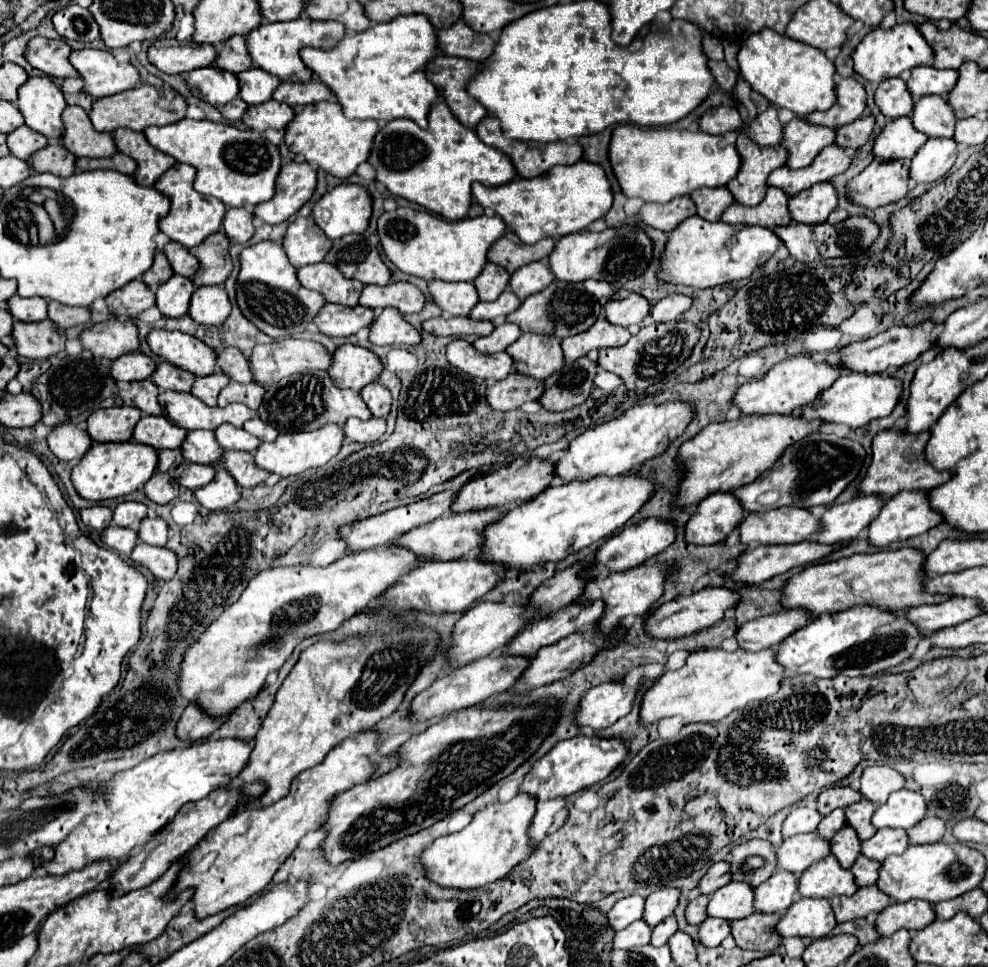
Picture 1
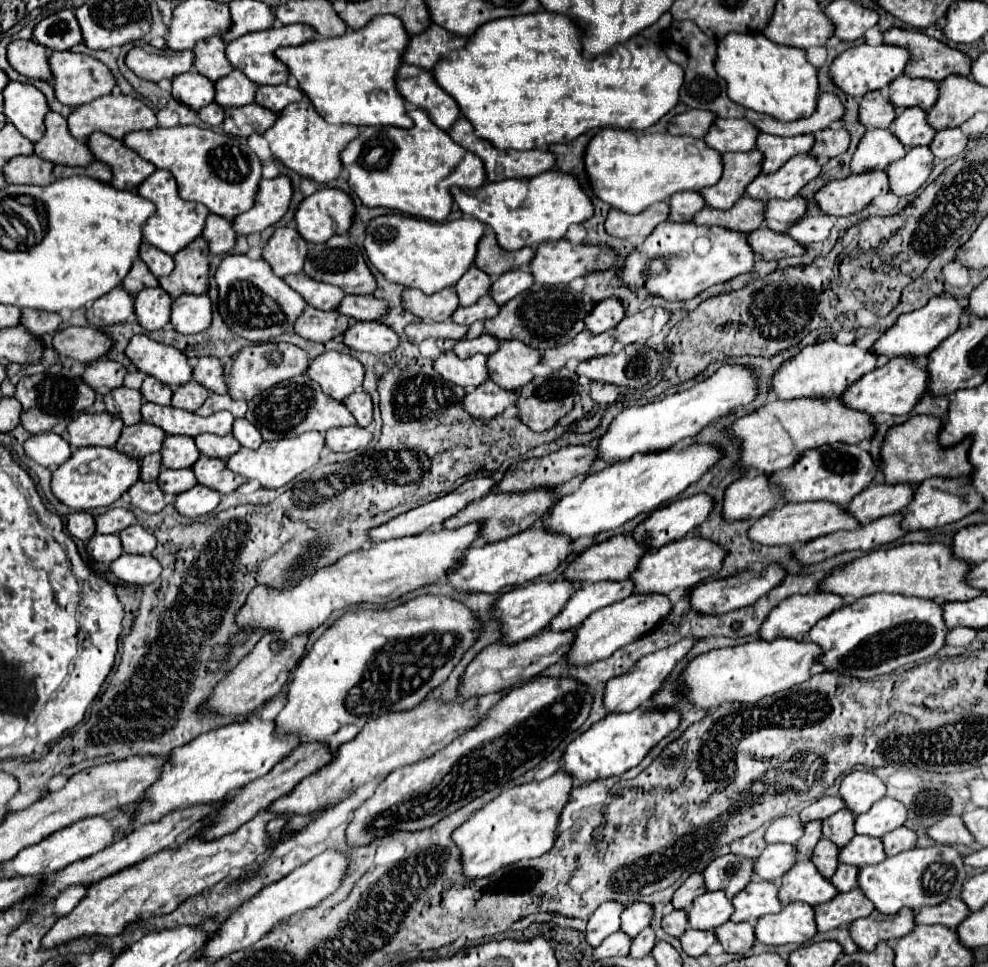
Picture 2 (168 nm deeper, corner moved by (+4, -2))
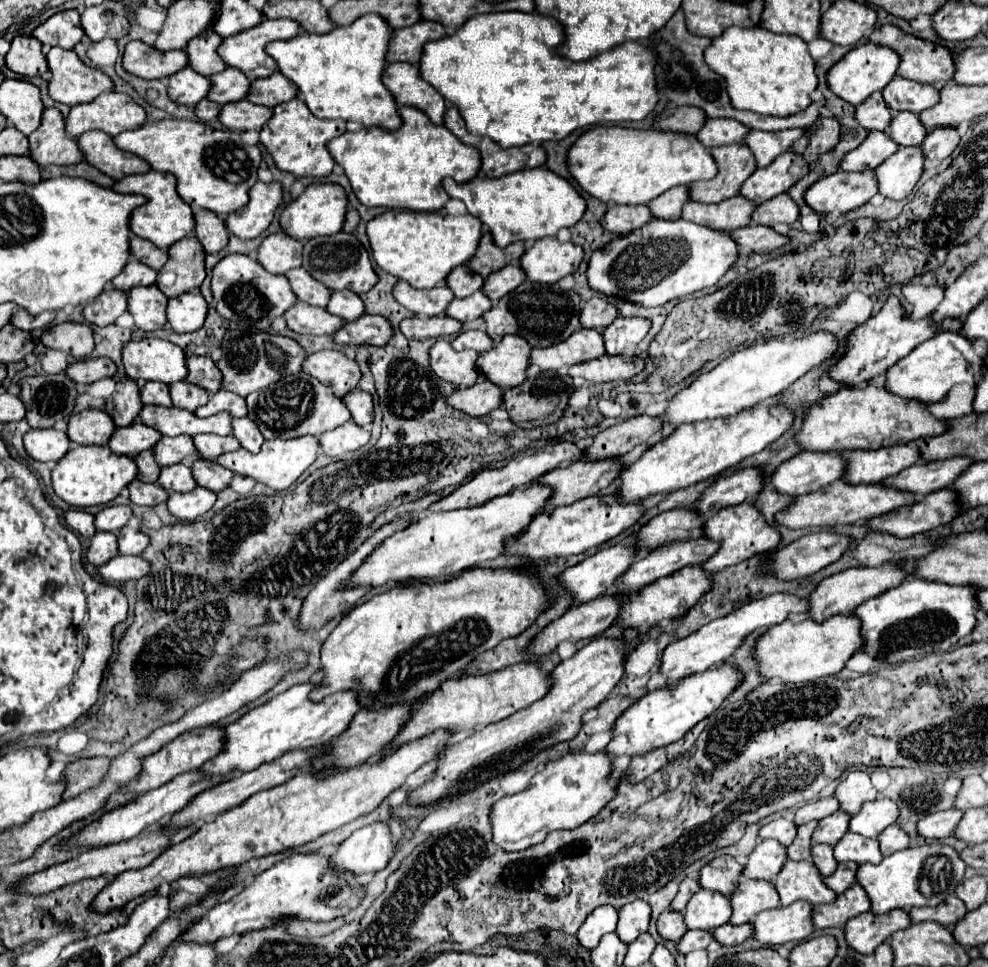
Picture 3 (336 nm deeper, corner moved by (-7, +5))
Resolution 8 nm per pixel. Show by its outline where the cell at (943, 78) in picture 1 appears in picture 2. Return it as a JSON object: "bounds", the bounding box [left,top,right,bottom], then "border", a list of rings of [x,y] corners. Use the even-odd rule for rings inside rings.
{"bounds":[888,75,938,111],"border":[[[902,75],[888,85],[888,99],[898,109],[920,107],[928,111],[928,107],[932,107],[938,99],[938,83]]]}

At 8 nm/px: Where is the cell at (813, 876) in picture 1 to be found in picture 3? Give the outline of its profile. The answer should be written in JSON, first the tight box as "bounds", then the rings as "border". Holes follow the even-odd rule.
{"bounds":[775,860,837,906],"border":[[[787,860],[775,880],[775,888],[783,906],[795,900],[807,900],[815,906],[833,902],[837,898],[837,894],[823,882],[821,872],[811,860]]]}

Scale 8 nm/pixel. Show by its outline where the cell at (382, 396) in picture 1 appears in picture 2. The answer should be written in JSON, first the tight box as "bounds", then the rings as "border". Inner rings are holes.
{"bounds":[342,391,372,427],"border":[[[356,391],[356,393],[348,395],[342,403],[356,417],[356,423],[360,427],[370,427],[372,425],[372,399],[370,399],[368,393]]]}

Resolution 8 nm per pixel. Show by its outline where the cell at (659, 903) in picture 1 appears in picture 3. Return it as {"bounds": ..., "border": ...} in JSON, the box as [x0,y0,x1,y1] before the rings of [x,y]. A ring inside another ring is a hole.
{"bounds":[617,900,651,942],"border":[[[635,900],[631,904],[625,904],[619,910],[619,924],[617,924],[617,934],[625,942],[637,940],[641,932],[647,930],[651,918],[651,906],[645,900]]]}

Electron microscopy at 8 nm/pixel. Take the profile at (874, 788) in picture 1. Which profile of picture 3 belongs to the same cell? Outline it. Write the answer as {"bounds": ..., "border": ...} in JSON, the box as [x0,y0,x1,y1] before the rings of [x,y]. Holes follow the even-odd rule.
{"bounds":[835,770,877,814],"border":[[[853,770],[847,774],[847,778],[837,786],[835,796],[841,804],[841,808],[849,814],[857,814],[865,802],[871,802],[877,798],[877,790],[871,784],[871,778],[863,770]]]}

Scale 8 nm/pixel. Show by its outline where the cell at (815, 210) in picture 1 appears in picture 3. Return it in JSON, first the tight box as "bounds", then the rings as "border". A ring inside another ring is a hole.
{"bounds":[753,194,799,226],"border":[[[779,194],[763,202],[753,216],[755,224],[765,224],[765,226],[775,226],[779,222],[793,224],[797,220],[799,220],[799,206],[789,194]]]}

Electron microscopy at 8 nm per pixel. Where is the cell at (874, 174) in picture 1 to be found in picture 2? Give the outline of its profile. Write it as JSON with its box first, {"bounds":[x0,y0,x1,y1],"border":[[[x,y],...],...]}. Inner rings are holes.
{"bounds":[814,171,888,215],"border":[[[868,171],[848,175],[826,183],[814,197],[826,215],[852,215],[862,211],[874,197],[888,193],[888,177],[884,171]]]}

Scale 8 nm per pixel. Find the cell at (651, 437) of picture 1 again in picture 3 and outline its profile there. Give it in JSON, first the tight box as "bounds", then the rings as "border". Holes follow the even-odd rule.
{"bounds":[661,332,837,426],"border":[[[817,332],[799,340],[769,340],[765,344],[753,344],[725,358],[717,368],[697,376],[689,386],[681,388],[661,414],[665,426],[681,426],[691,422],[705,422],[715,418],[733,416],[745,408],[753,408],[769,402],[787,386],[791,386],[807,370],[819,366],[831,358],[837,344],[831,334]]]}

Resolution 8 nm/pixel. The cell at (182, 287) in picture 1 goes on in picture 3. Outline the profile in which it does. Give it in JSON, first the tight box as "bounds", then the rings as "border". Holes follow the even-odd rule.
{"bounds":[129,286,169,330],"border":[[[137,286],[129,290],[129,312],[135,318],[135,326],[141,330],[159,330],[167,322],[169,298],[153,286]]]}

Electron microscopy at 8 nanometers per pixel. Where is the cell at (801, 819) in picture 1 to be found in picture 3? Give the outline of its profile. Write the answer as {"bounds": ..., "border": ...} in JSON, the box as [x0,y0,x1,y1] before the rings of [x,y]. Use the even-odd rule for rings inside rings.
{"bounds":[759,818,797,846],"border":[[[779,818],[779,820],[773,820],[769,822],[767,826],[763,826],[759,830],[759,836],[765,840],[765,838],[775,838],[779,840],[781,844],[789,846],[795,836],[797,836],[797,824],[793,820],[787,820],[787,818]]]}

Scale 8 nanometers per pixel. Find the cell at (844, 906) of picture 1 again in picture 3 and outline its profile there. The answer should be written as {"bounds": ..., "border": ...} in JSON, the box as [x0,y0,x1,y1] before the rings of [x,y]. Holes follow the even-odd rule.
{"bounds":[813,884,871,928],"border":[[[853,884],[849,890],[837,896],[835,902],[815,906],[813,908],[813,922],[817,928],[833,928],[833,926],[845,926],[847,920],[851,920],[857,914],[863,914],[871,910],[871,902],[867,892]]]}

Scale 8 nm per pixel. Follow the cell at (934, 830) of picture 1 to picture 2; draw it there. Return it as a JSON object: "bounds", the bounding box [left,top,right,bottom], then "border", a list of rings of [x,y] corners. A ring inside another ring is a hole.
{"bounds":[882,827,916,857],"border":[[[898,827],[896,831],[884,835],[882,843],[884,843],[886,857],[892,857],[892,855],[898,855],[898,853],[902,853],[906,849],[916,847],[916,833],[906,829],[906,827]]]}

